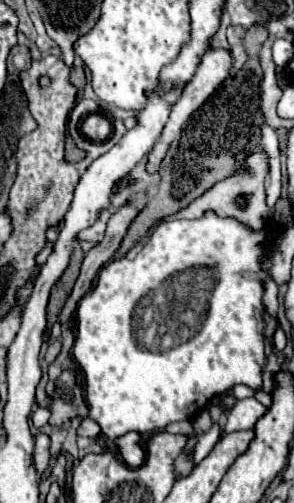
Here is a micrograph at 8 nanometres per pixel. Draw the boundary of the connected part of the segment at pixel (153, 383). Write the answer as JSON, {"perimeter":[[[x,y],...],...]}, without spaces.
{"perimeter":[[[206,213],[202,219],[194,219],[194,221],[188,221],[188,219],[162,221],[156,225],[156,229],[152,231],[152,237],[142,247],[142,251],[136,255],[134,261],[128,261],[126,257],[122,257],[122,259],[110,261],[108,265],[102,267],[94,291],[84,295],[82,301],[78,303],[76,343],[74,343],[72,355],[84,371],[90,417],[100,425],[102,433],[108,439],[114,441],[116,437],[122,437],[124,433],[130,433],[130,431],[146,435],[152,431],[162,431],[166,425],[170,425],[174,421],[194,419],[198,413],[202,413],[208,407],[208,403],[216,395],[230,391],[236,383],[242,383],[242,385],[248,385],[250,389],[254,389],[254,393],[256,393],[254,397],[260,403],[264,403],[266,407],[270,407],[270,395],[266,391],[262,391],[262,365],[266,361],[266,355],[264,355],[264,319],[262,319],[264,305],[262,305],[262,285],[260,283],[266,279],[266,275],[260,269],[260,263],[264,257],[264,247],[272,241],[274,233],[276,233],[276,229],[270,225],[252,233],[236,219],[222,219],[214,213]]]}

